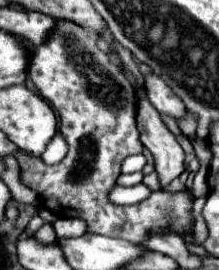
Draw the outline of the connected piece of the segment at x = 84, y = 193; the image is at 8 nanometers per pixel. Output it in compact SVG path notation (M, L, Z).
M56 21L56 27L50 31L46 43L34 49L32 65L30 65L30 79L34 81L36 89L44 99L52 103L52 107L60 115L60 133L68 143L68 155L58 165L44 165L42 159L24 155L16 155L22 167L22 181L30 189L34 189L42 201L42 205L58 217L80 217L88 223L90 233L106 235L124 239L130 243L140 243L146 239L150 231L166 231L168 227L182 233L190 223L190 205L194 201L192 195L184 193L168 193L168 191L155 191L136 205L116 207L108 203L108 187L112 187L118 179L118 167L124 157L142 153L144 145L140 141L140 131L136 127L136 109L138 109L138 95L130 79L122 73L122 69L108 59L104 51L98 49L98 33L86 27L80 27L70 21Z

